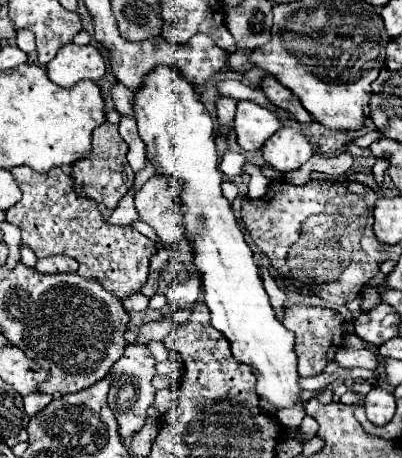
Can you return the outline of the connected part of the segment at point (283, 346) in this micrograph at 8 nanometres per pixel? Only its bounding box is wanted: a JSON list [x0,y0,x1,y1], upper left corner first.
[132,65,302,409]

